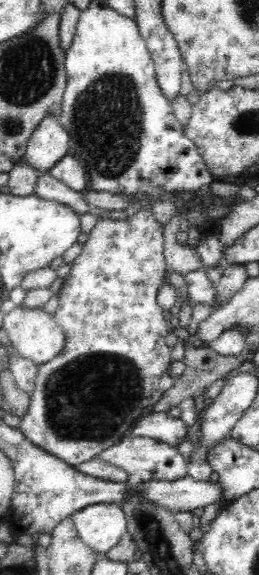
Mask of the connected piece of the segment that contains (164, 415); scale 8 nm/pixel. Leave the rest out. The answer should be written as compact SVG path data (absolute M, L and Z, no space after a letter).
M147 412L135 422L130 435L151 437L176 447L186 439L186 429L182 420L171 416L169 412Z

